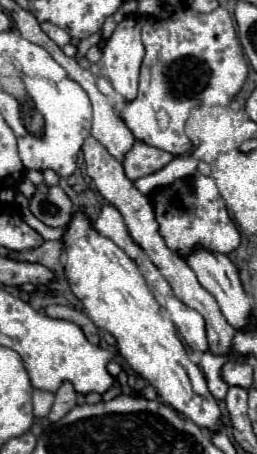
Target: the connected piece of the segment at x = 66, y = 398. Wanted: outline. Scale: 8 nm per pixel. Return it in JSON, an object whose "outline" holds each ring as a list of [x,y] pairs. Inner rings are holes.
{"outline":[[[63,383],[63,387],[55,393],[55,403],[53,403],[53,407],[51,407],[49,421],[55,423],[55,421],[59,421],[63,415],[67,415],[67,413],[75,407],[75,399],[77,399],[77,393],[75,393],[75,389],[71,387],[71,383]]]}

